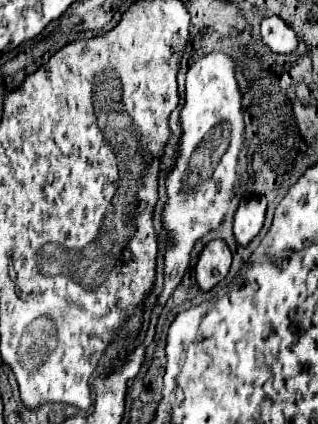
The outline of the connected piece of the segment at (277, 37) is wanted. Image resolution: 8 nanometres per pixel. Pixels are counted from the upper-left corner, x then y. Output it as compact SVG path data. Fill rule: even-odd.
M266 17L260 27L262 41L274 51L274 53L292 53L298 47L298 37L294 29L282 19L282 17Z

